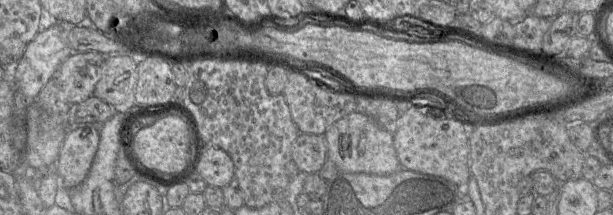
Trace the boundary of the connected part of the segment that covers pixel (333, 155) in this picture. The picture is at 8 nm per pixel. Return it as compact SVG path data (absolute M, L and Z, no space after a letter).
M352 112L332 124L325 132L327 159L333 161L340 173L389 175L401 169L391 134L364 112Z

